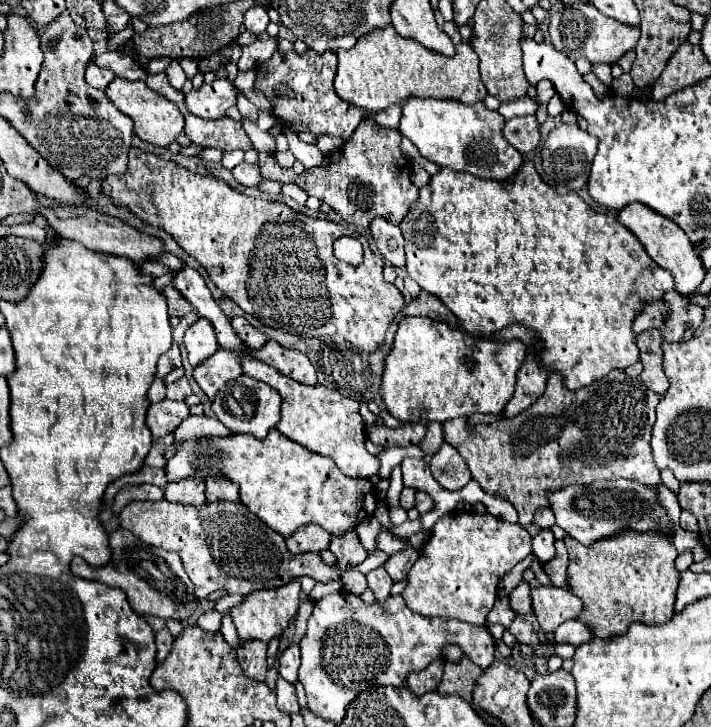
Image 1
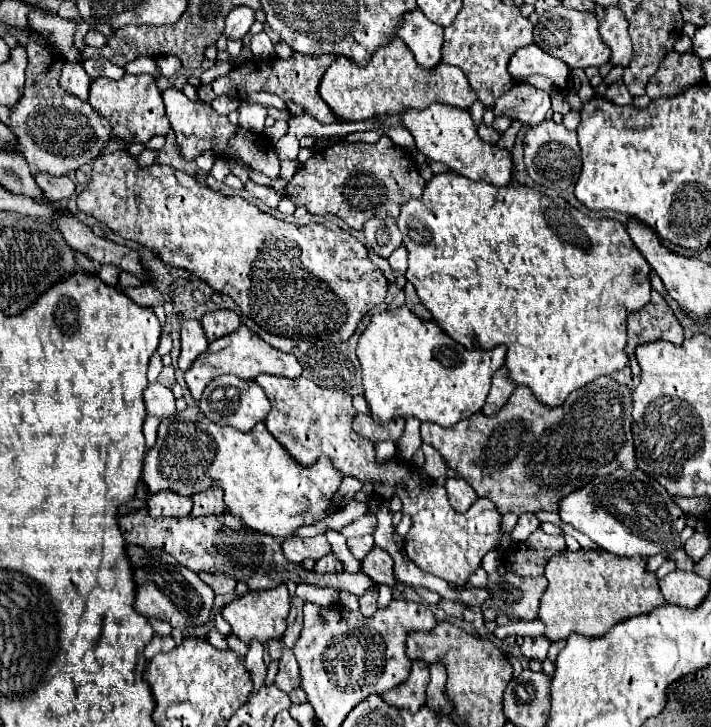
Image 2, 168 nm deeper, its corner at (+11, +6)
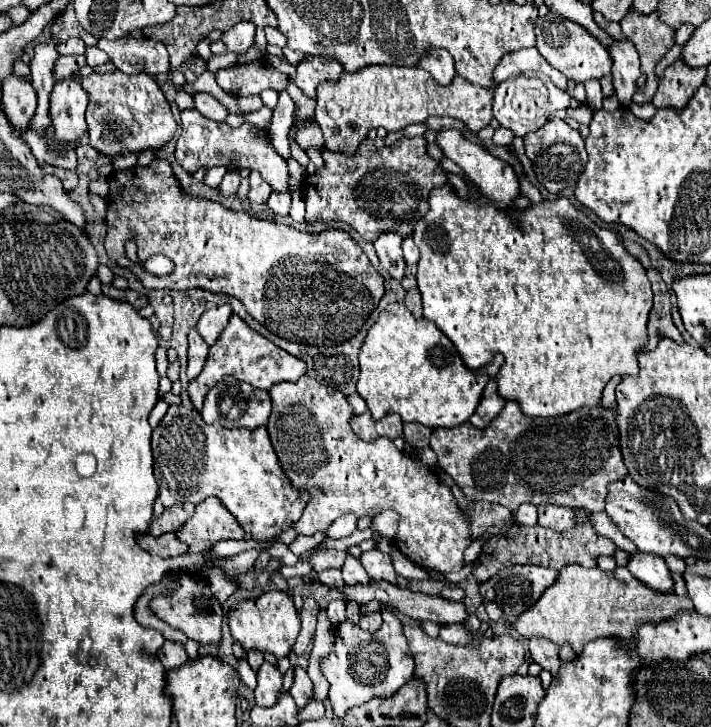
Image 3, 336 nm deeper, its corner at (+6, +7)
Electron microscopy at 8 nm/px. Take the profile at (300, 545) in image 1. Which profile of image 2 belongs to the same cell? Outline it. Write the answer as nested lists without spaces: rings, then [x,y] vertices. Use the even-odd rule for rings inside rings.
[[[318,534],[314,538],[298,538],[298,536],[288,536],[284,538],[282,542],[282,550],[284,550],[284,556],[290,560],[290,562],[296,562],[300,564],[302,560],[306,558],[322,558],[324,554],[330,552],[330,546],[328,546],[328,540]]]

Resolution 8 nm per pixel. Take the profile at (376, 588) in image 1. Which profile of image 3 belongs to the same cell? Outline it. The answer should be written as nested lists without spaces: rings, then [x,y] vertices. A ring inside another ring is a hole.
[[[371,613],[371,615],[365,615],[365,617],[361,617],[361,621],[359,621],[359,627],[363,629],[363,631],[369,631],[369,633],[375,633],[379,627],[381,627],[381,613]]]

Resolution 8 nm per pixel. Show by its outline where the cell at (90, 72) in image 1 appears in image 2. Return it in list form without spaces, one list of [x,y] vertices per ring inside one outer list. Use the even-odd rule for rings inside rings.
[[[66,62],[66,64],[64,64],[62,76],[60,76],[60,84],[64,86],[66,92],[72,92],[72,94],[76,94],[78,98],[88,100],[90,82],[92,82],[92,80],[90,80],[90,76],[86,74],[86,70],[84,70],[82,64],[72,64],[72,62]]]

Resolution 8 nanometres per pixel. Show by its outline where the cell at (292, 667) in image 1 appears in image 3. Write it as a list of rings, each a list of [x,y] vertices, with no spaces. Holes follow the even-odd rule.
[[[295,667],[295,683],[291,687],[291,697],[295,699],[299,709],[303,709],[309,701],[313,701],[313,683],[307,671],[301,667]]]

